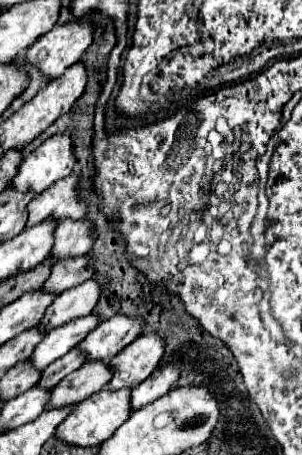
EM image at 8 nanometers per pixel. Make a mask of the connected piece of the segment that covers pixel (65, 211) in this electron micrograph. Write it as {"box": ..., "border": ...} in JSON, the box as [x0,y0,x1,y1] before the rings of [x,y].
{"box":[27,174,87,226],"border":[[[71,174],[67,178],[53,182],[45,192],[37,194],[27,206],[27,212],[29,212],[27,226],[35,226],[37,222],[47,218],[55,218],[55,220],[85,218],[87,206],[79,198],[77,188],[79,188],[79,176]]]}

